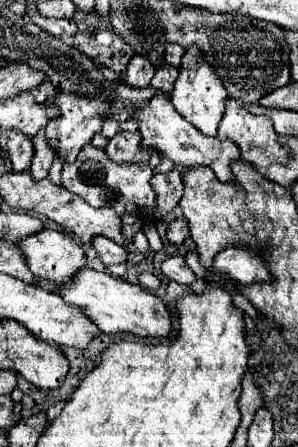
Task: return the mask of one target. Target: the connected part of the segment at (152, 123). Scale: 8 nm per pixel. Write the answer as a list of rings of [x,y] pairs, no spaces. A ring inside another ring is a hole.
[[[156,91],[154,97],[144,107],[134,107],[132,119],[138,123],[142,143],[148,143],[148,147],[162,151],[182,169],[190,169],[196,165],[208,165],[220,181],[232,181],[230,161],[240,157],[240,149],[236,147],[236,143],[232,143],[230,139],[220,141],[218,137],[208,137],[202,131],[198,131],[192,123],[188,123],[184,117],[180,117],[178,111],[174,111],[174,105],[166,93]]]

